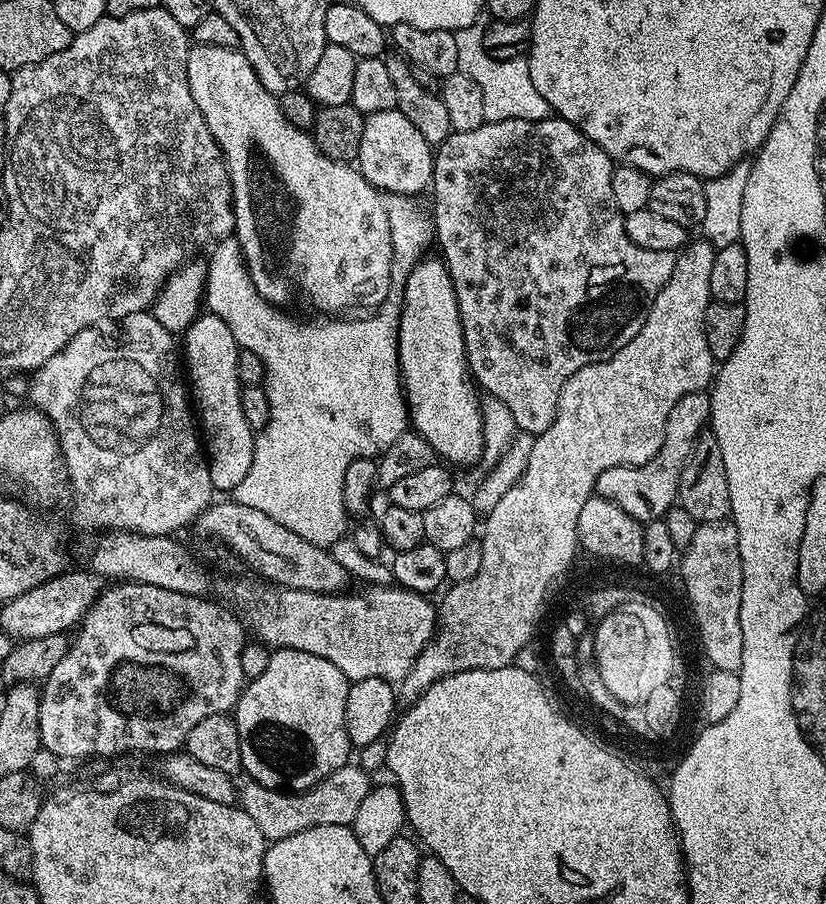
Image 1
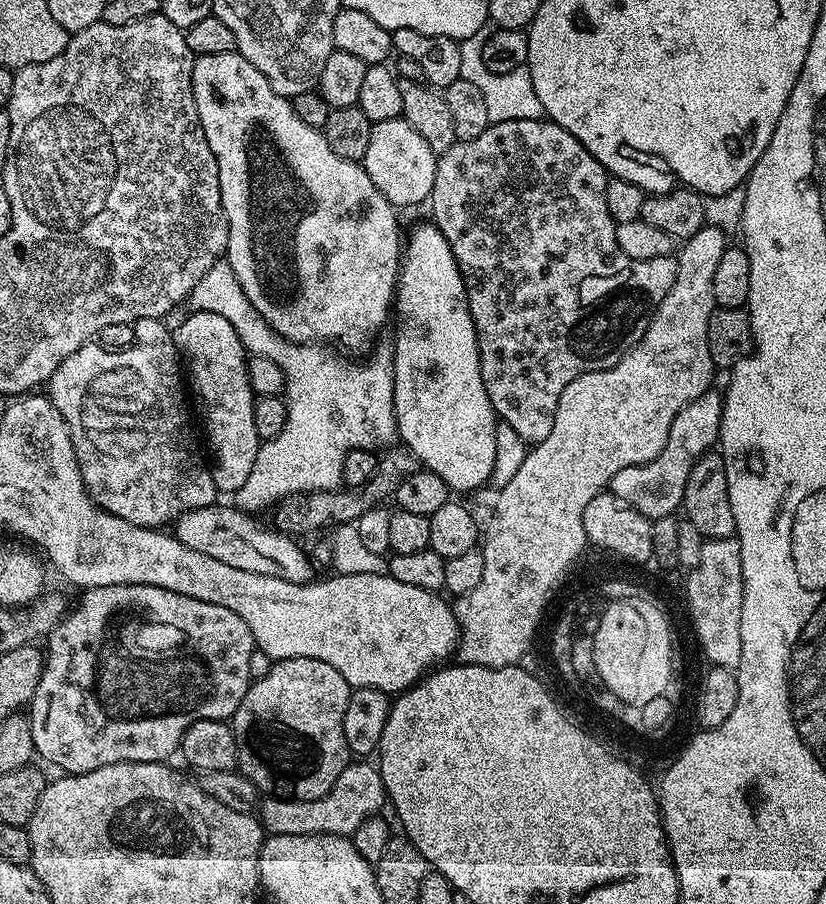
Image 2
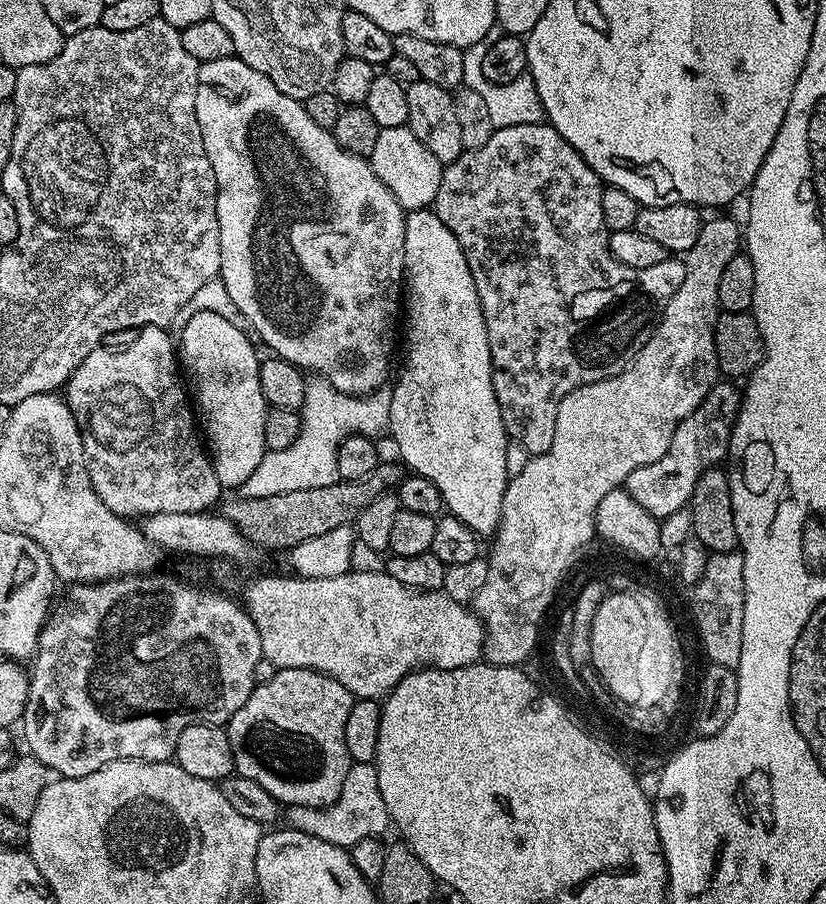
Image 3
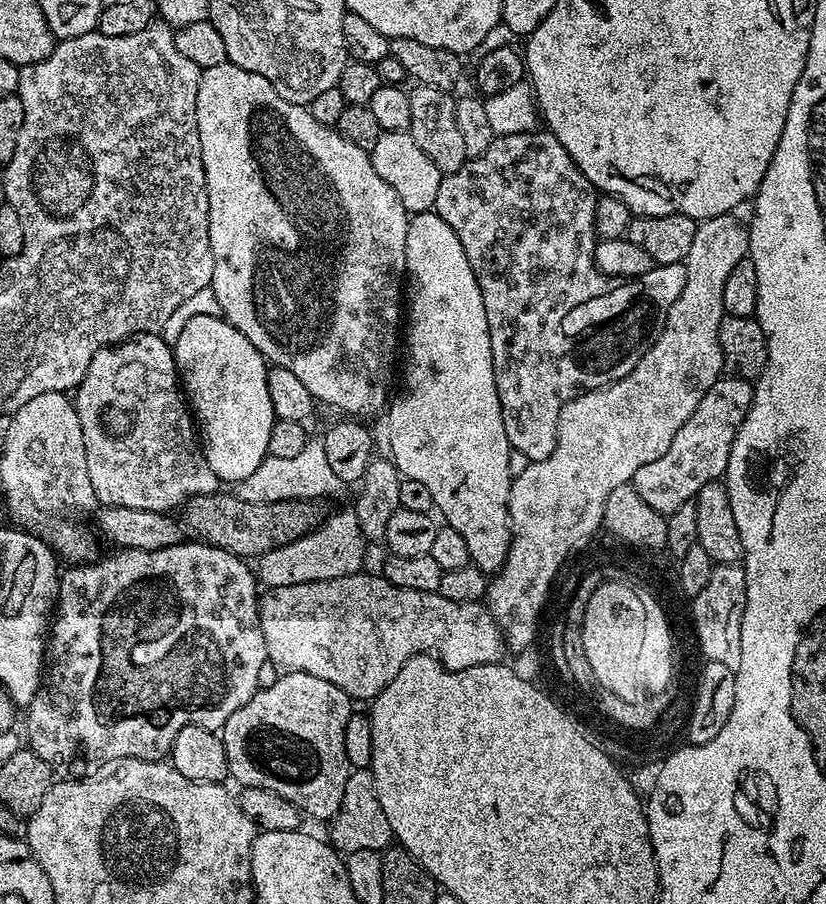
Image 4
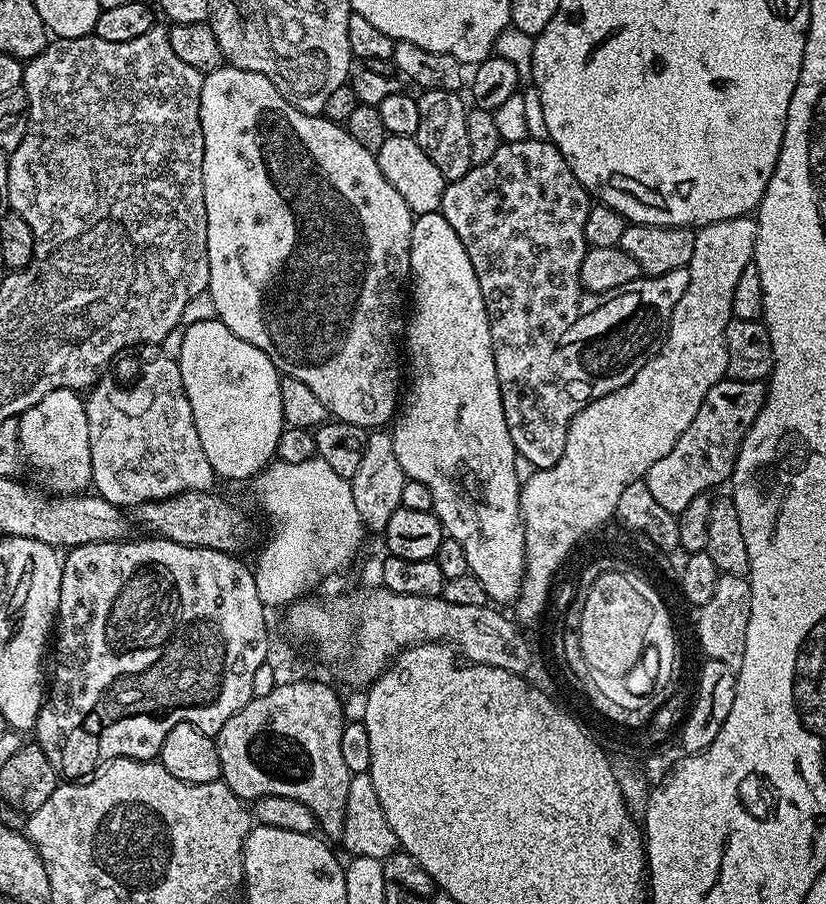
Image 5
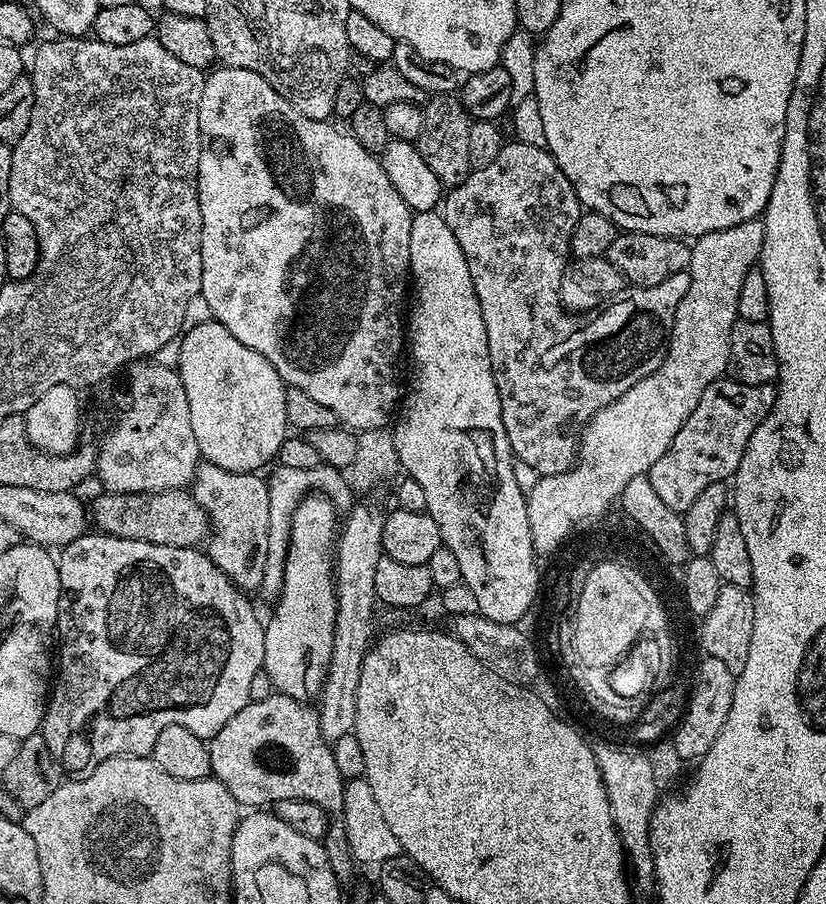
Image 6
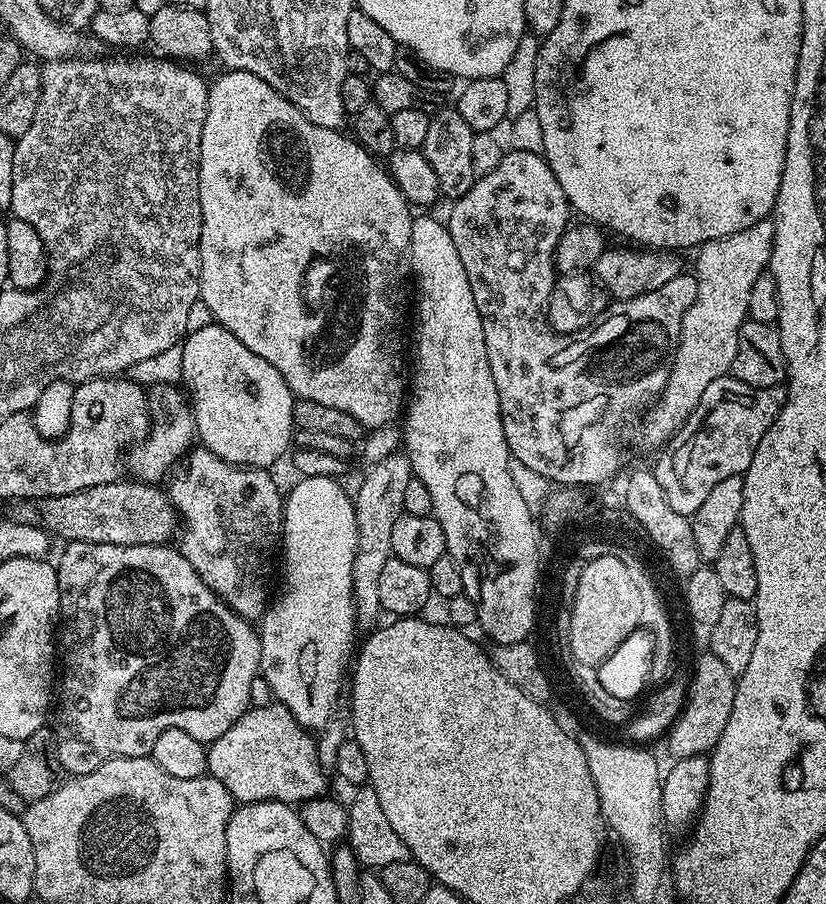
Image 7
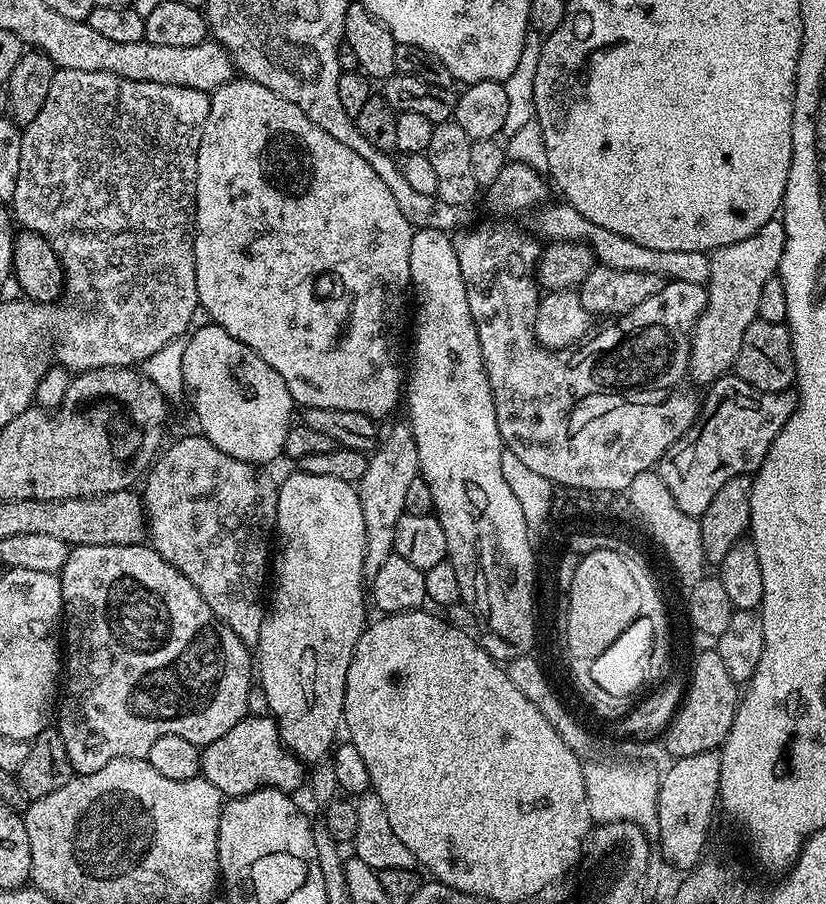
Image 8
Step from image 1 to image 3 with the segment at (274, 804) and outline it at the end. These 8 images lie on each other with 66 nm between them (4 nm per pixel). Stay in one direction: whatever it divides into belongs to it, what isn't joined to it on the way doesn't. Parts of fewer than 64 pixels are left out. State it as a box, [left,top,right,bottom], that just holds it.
[286,763,390,850]

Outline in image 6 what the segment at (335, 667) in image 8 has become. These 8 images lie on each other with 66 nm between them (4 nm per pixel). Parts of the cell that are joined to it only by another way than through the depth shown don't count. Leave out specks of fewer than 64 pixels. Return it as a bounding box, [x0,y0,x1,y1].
[263,494,338,702]

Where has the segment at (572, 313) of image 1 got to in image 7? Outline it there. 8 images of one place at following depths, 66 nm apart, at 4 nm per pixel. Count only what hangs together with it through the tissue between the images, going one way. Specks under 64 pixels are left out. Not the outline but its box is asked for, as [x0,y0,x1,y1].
[446,150,698,482]

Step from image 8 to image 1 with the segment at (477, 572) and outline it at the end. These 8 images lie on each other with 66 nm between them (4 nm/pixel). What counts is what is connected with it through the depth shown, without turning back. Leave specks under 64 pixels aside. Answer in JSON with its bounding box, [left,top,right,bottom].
[394,259,484,464]

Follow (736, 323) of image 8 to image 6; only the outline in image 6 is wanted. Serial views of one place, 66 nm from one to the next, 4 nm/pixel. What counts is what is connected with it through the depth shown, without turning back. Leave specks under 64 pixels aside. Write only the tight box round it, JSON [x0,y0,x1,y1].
[526,218,764,551]

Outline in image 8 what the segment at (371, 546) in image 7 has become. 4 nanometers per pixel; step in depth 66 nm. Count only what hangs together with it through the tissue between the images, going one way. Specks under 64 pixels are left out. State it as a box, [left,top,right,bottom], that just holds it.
[358,422,420,578]

